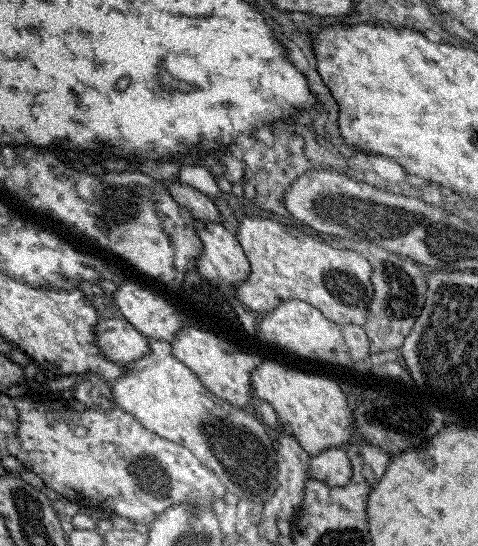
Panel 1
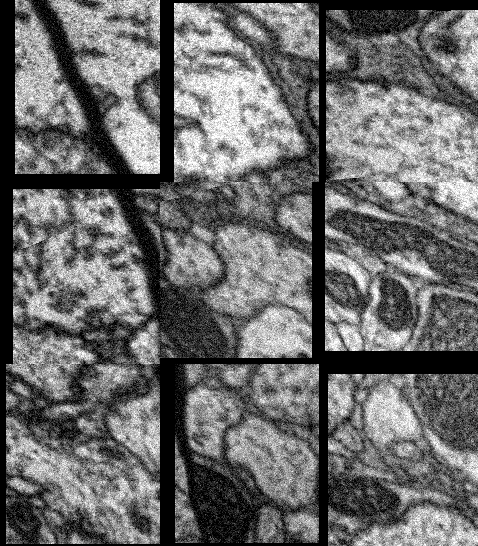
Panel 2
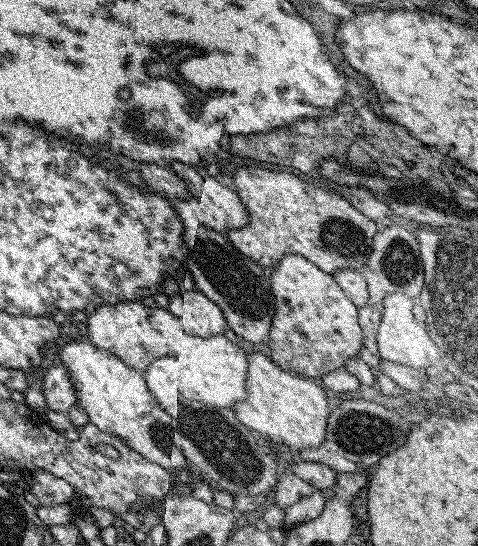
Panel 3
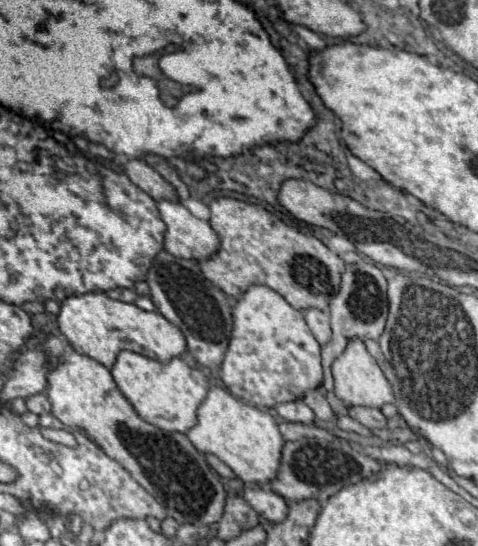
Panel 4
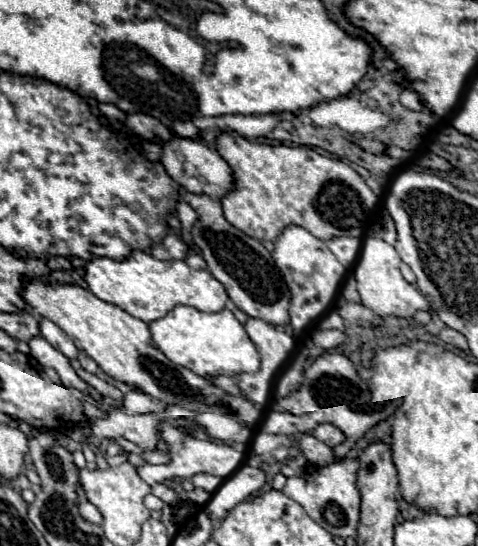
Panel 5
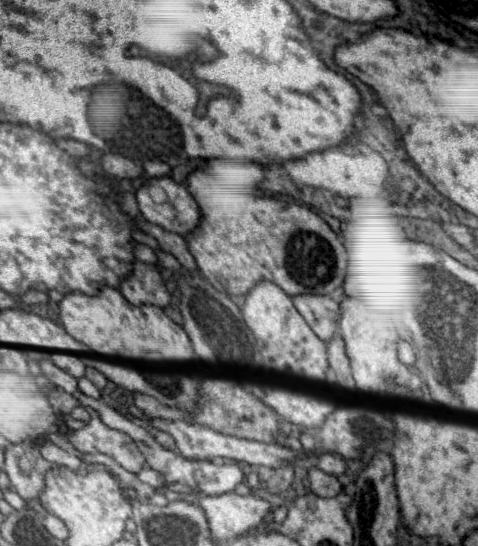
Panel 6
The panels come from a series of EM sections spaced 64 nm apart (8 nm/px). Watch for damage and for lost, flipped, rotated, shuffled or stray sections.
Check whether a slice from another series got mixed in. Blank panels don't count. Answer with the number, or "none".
none

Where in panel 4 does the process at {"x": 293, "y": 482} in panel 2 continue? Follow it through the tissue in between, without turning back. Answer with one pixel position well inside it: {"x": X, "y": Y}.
{"x": 246, "y": 438}

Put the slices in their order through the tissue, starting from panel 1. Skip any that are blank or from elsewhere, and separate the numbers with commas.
1, 2, 4, 3, 5, 6

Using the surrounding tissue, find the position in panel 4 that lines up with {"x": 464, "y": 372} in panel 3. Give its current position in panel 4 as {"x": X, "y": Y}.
{"x": 418, "y": 413}

